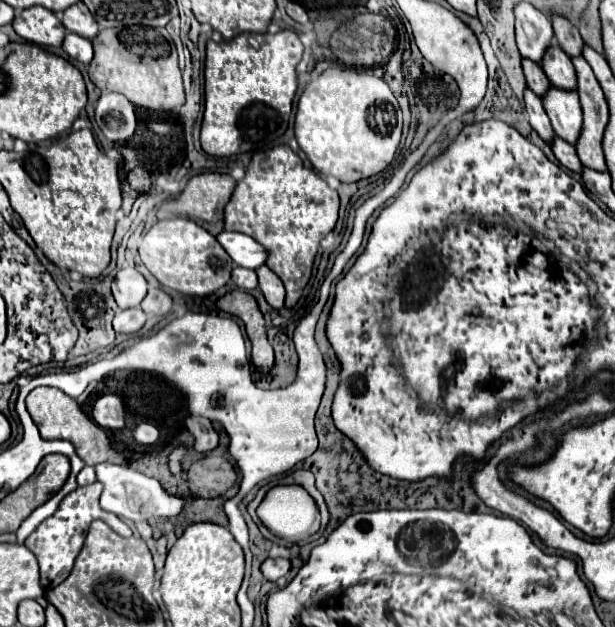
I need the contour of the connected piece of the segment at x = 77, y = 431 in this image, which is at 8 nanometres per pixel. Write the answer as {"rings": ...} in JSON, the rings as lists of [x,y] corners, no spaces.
{"rings":[[[36,387],[26,397],[26,407],[28,407],[30,417],[36,423],[38,431],[44,439],[66,439],[66,441],[70,441],[74,445],[78,457],[86,465],[94,467],[94,465],[100,465],[100,463],[106,463],[106,461],[117,464],[126,461],[122,453],[110,447],[106,433],[92,419],[88,419],[82,413],[82,409],[78,407],[78,403],[72,397],[68,397],[64,391],[52,389],[52,387]]]}

